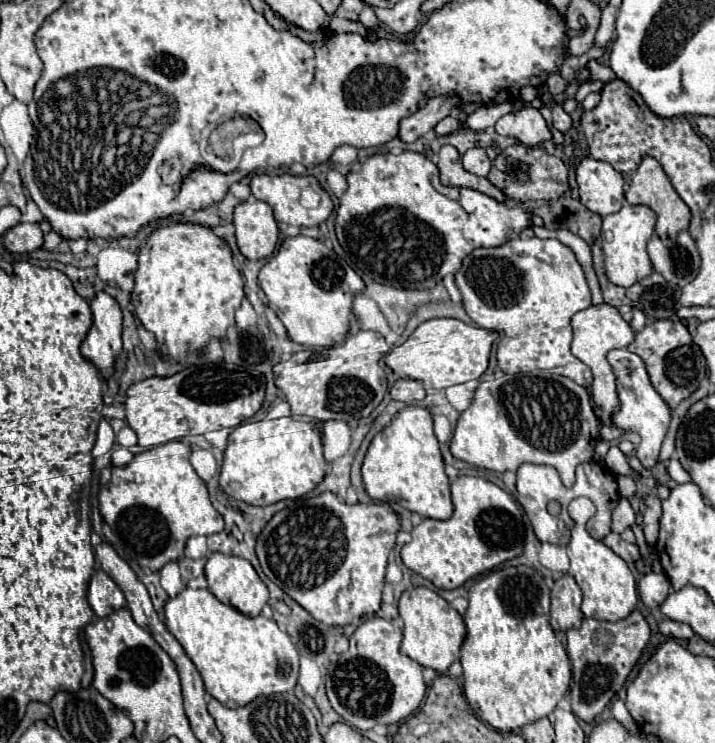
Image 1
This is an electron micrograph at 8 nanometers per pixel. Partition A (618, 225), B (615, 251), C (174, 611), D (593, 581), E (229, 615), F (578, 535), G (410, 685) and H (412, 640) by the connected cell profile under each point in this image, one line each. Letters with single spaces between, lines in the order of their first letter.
A B
C E
D F
G
H

